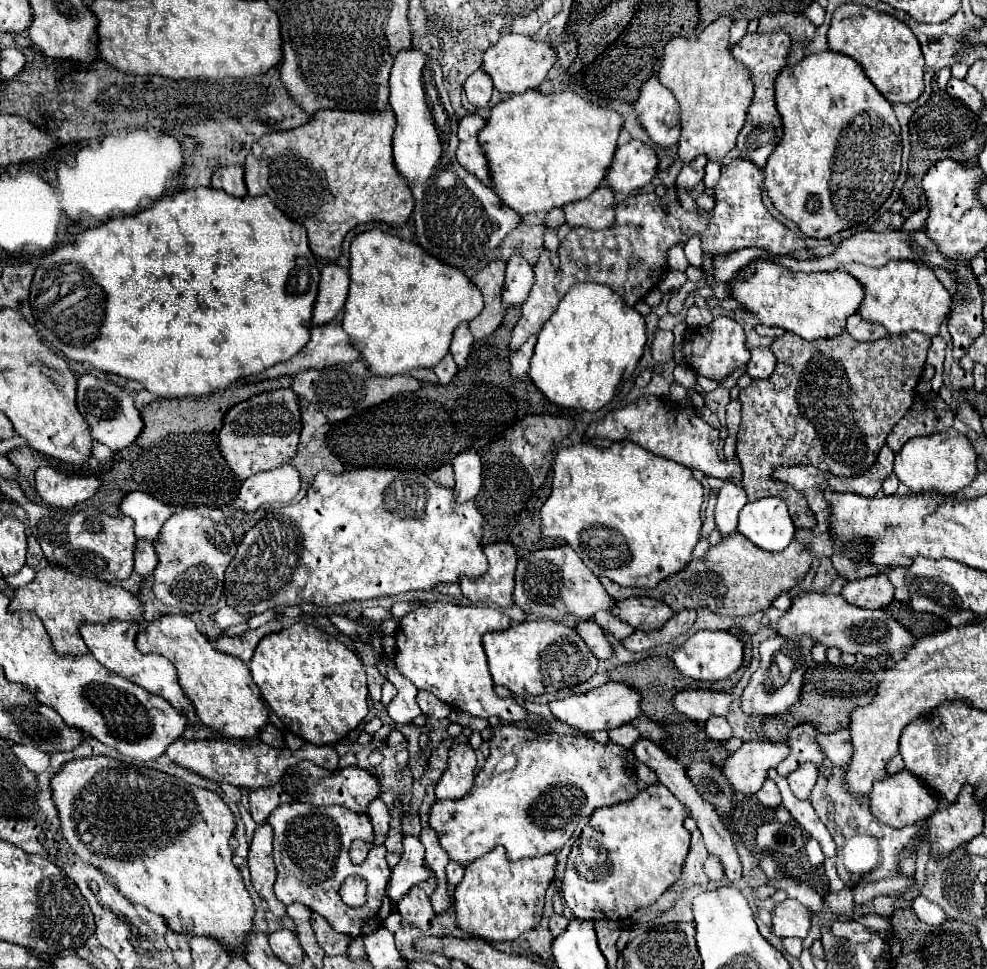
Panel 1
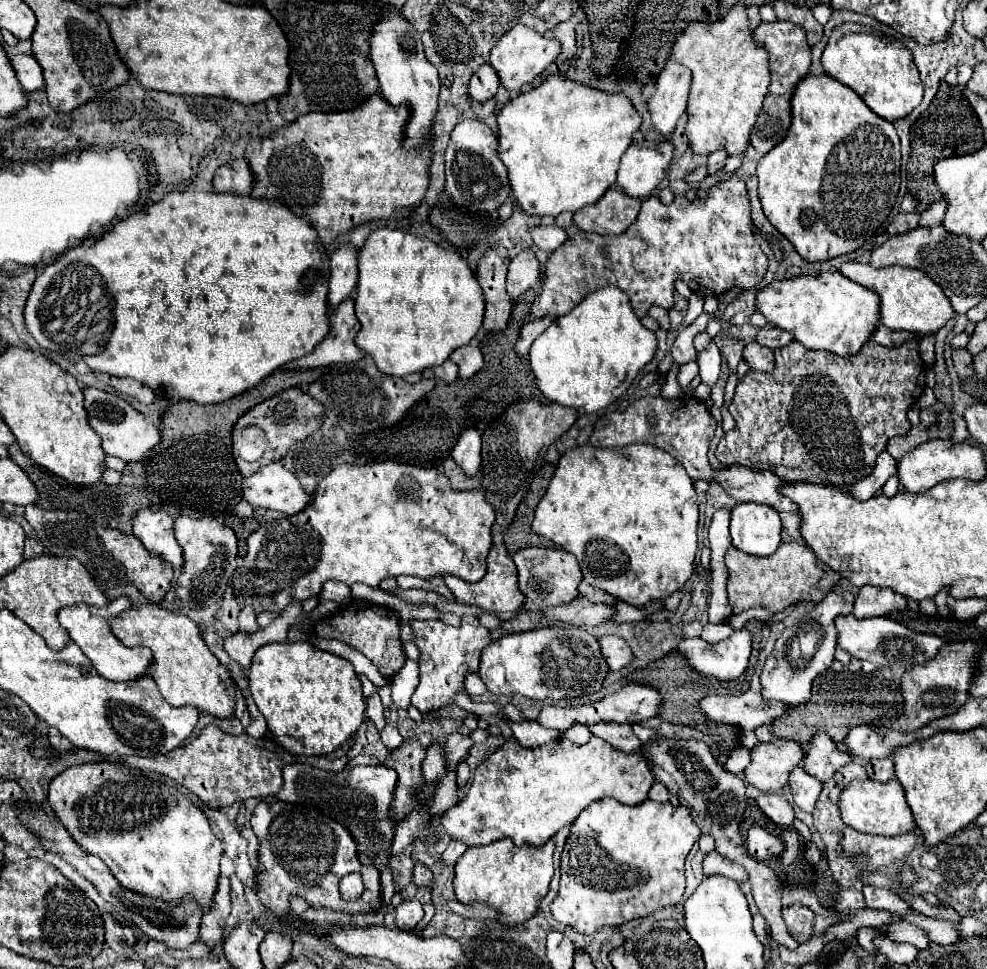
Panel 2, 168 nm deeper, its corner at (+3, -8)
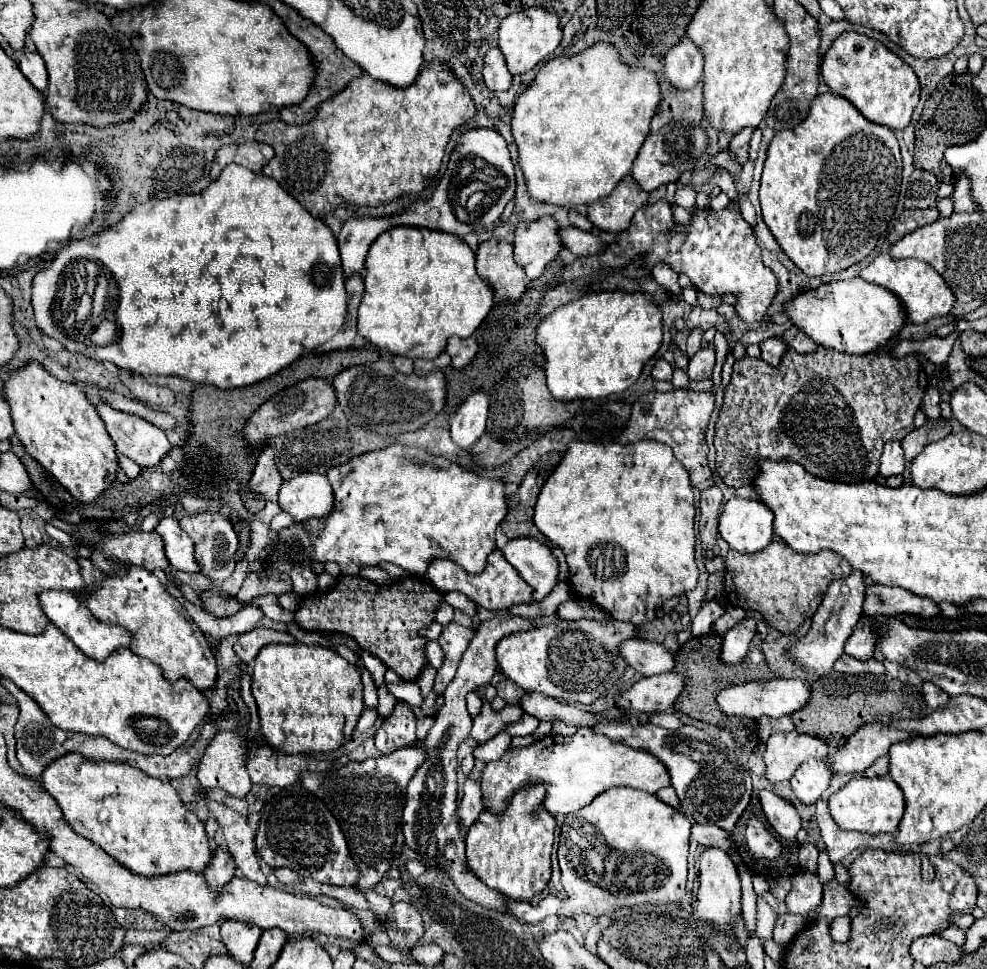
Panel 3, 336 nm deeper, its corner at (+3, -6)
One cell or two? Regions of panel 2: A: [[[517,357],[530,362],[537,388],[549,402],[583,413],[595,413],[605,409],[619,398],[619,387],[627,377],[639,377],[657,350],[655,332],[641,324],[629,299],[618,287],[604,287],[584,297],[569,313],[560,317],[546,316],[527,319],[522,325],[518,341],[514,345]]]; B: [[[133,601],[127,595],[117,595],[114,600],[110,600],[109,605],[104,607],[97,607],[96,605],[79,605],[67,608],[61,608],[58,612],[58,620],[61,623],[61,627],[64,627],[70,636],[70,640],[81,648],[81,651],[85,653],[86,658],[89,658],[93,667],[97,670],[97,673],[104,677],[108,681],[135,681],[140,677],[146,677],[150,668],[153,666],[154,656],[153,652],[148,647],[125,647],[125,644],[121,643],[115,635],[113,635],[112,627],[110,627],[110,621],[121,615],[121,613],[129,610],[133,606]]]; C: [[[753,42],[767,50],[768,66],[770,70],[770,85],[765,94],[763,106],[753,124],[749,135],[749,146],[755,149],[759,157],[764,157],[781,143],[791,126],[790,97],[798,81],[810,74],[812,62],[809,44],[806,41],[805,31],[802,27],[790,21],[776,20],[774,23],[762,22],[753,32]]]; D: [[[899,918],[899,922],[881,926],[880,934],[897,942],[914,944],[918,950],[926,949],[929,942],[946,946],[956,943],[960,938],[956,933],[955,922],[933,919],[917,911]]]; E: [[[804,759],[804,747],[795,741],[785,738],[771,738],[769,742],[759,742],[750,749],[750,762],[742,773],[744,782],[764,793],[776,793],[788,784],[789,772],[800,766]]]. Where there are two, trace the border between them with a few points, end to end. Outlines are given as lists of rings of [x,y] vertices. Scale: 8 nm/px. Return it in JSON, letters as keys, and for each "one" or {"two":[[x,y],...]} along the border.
{"A":{"two":[[556,318],[530,345],[527,360]]},"B":"one","C":"one","D":{"two":[[900,920],[902,919],[920,928],[930,941]]},"E":"one"}

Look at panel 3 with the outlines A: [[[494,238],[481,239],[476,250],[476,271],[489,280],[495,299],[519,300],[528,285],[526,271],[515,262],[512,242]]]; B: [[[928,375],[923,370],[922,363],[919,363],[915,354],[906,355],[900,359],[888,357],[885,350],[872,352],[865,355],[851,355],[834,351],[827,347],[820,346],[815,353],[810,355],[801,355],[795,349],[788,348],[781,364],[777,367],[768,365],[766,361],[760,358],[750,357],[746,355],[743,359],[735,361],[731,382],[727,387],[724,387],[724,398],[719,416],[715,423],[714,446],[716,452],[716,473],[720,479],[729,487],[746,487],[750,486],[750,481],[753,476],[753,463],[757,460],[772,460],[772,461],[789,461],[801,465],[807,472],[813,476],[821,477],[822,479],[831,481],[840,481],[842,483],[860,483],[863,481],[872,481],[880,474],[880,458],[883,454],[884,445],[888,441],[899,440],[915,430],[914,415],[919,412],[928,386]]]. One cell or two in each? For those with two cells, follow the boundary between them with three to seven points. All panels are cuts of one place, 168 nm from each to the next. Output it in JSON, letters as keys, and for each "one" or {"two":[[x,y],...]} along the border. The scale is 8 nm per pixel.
{"A":"one","B":"one"}

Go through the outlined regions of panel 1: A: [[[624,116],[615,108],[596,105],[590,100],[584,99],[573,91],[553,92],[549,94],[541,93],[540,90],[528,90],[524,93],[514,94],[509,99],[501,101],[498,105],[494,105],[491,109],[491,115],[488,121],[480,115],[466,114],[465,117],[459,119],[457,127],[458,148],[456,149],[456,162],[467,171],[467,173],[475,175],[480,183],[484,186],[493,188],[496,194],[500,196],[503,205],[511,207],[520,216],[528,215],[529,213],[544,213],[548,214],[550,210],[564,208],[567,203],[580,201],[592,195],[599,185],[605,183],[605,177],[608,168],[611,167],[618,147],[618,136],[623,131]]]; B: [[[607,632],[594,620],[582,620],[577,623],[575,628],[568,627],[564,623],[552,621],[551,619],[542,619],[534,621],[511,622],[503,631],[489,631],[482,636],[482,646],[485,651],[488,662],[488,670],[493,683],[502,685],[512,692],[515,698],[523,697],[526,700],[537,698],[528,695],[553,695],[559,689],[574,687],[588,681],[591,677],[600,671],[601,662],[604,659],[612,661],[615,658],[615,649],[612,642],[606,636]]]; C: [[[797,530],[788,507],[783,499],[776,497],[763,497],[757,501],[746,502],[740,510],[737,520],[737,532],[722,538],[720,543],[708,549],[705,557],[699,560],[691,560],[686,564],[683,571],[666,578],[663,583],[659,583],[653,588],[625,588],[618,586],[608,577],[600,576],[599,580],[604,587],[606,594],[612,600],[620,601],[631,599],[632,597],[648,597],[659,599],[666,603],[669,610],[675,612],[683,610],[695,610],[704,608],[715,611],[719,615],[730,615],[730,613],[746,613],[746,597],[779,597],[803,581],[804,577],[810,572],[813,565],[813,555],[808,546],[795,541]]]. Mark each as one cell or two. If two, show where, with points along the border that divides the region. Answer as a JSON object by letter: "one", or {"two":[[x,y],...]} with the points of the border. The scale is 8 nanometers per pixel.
{"A":{"two":[[487,121],[478,132],[478,142],[487,158],[493,187]]},"B":{"two":[[575,627],[577,634],[600,662]]},"C":{"two":[[737,532],[757,546],[770,551],[779,551],[793,540]]}}

